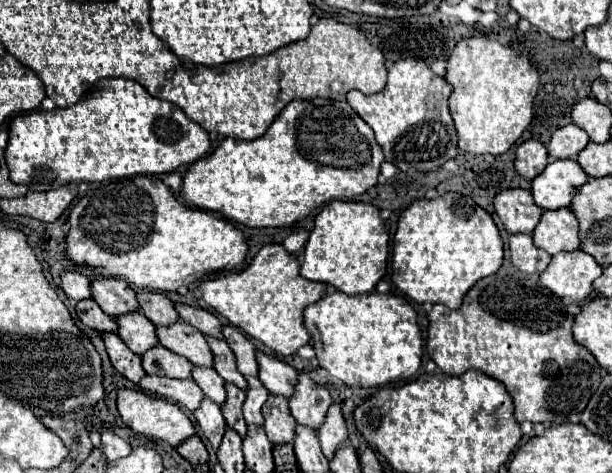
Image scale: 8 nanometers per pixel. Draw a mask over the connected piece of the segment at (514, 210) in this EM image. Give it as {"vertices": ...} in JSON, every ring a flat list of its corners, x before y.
{"vertices":[[527,189,501,191,495,197,493,205,509,233,533,233,543,215]]}

